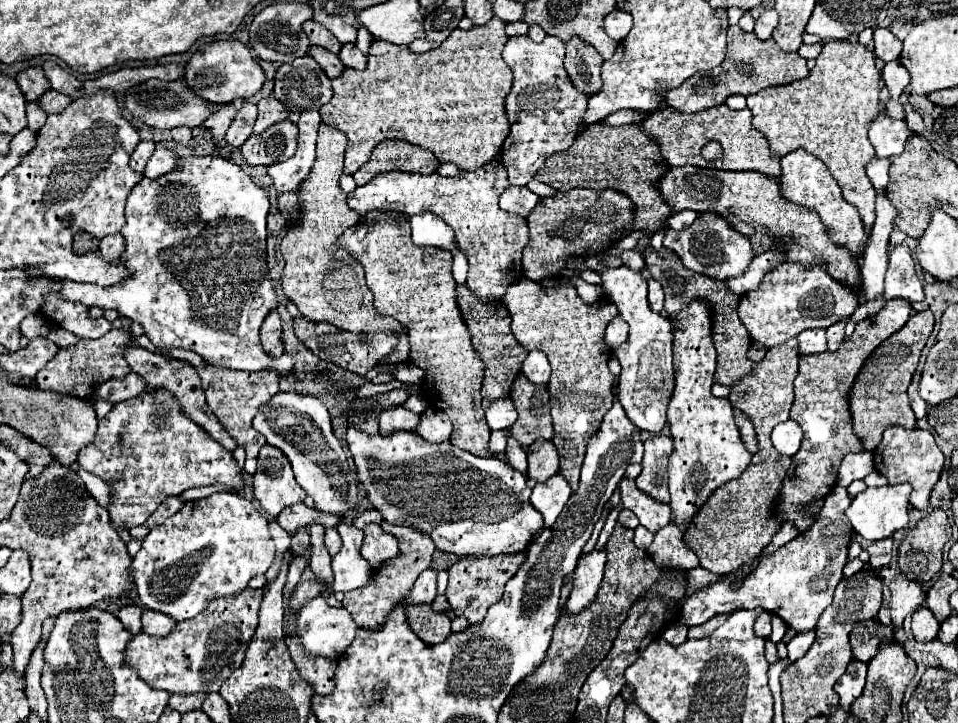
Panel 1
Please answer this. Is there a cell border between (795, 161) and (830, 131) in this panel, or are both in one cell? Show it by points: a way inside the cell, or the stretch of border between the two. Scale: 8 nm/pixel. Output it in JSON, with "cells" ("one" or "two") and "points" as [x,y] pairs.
{"cells":"two","points":[[780,158],[784,157],[787,151],[797,149],[804,149],[807,153],[818,157],[827,165],[831,175],[837,180],[842,194]]}

